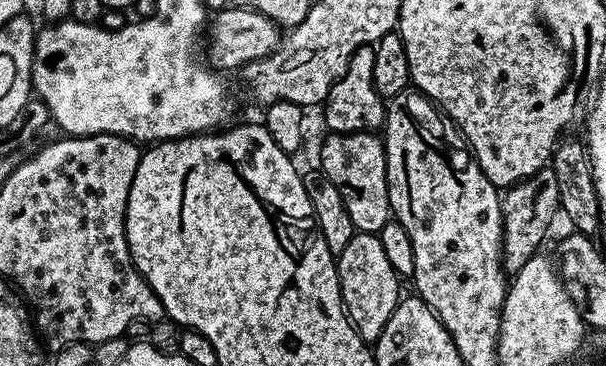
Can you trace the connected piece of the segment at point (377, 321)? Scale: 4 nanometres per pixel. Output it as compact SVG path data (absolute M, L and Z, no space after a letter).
M356 233L348 245L336 257L338 264L338 284L342 290L342 305L346 315L356 329L358 336L368 345L372 345L380 337L384 325L388 325L388 317L396 309L400 298L398 283L400 277L388 265L388 257L384 253L384 245L380 245L377 234Z

